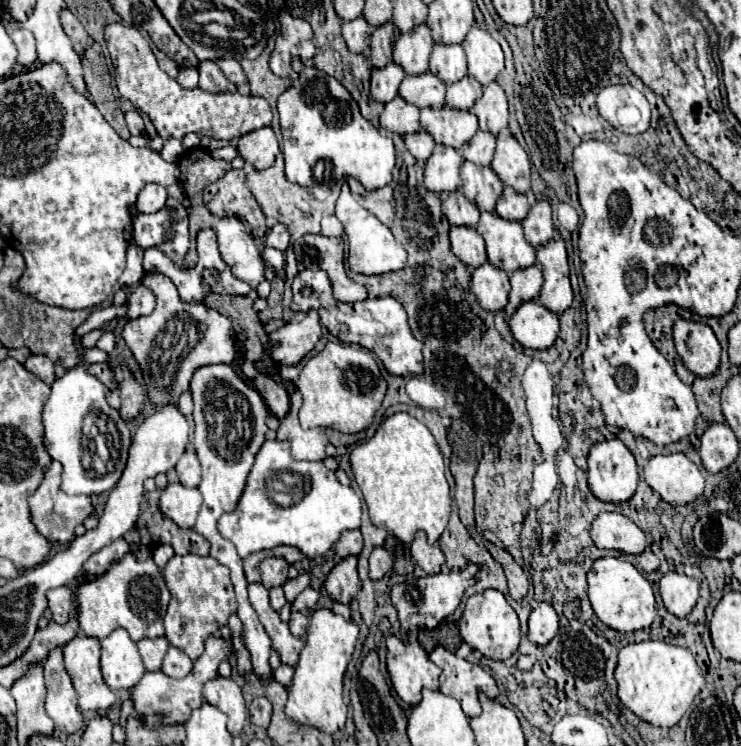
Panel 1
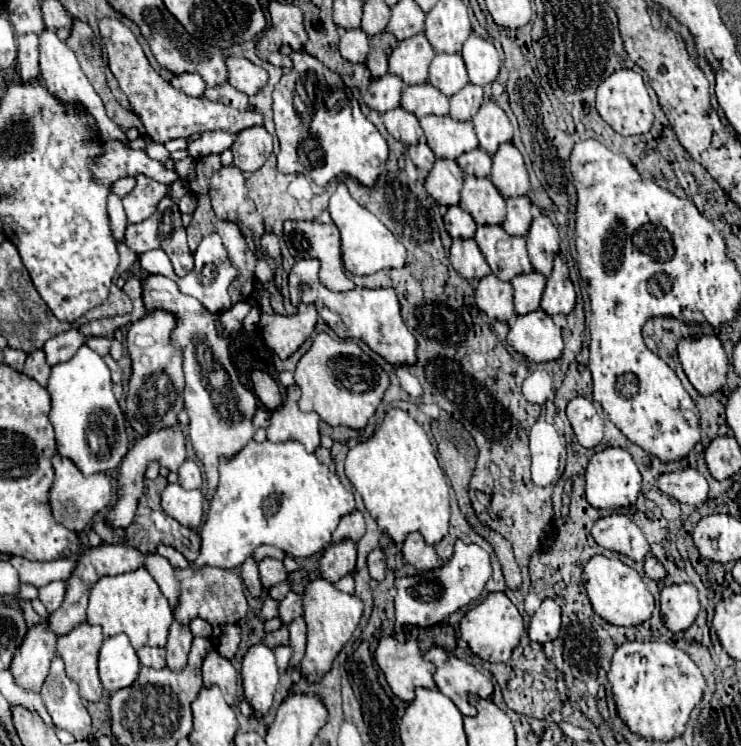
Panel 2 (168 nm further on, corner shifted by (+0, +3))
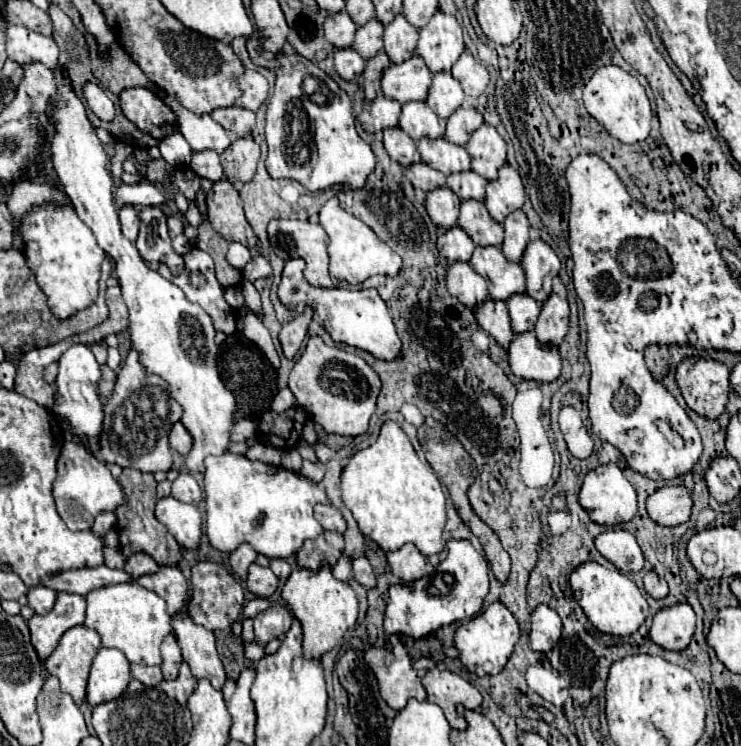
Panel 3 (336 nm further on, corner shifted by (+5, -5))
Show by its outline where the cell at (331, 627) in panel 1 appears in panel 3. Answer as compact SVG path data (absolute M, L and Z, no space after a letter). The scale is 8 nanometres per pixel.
M323 562L323 566L315 570L299 568L293 570L283 584L281 598L289 604L293 616L303 626L303 652L307 658L321 658L335 646L343 642L345 630L349 630L357 622L357 596L347 582L341 582L333 576L333 566Z

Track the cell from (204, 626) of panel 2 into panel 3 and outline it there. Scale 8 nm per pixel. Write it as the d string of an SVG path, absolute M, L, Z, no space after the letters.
M225 452L207 456L203 488L207 504L207 536L215 550L233 552L239 544L249 542L267 558L287 558L303 546L303 540L317 538L323 532L313 516L313 506L319 502L329 504L327 494L319 484L301 474Z

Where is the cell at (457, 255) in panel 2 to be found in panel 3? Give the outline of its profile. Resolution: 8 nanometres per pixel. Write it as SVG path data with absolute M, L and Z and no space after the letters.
M453 262L447 272L447 290L467 308L477 308L489 298L487 282L467 262Z

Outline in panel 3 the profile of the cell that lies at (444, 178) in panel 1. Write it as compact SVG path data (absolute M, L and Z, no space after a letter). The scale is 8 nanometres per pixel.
M443 186L443 188L437 188L435 192L427 194L425 208L435 226L449 230L449 228L457 226L459 204L461 204L461 200L447 186Z

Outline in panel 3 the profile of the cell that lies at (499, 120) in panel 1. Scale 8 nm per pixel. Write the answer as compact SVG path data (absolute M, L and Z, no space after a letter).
M483 124L471 134L471 140L467 144L471 170L487 180L495 180L499 168L505 164L505 150L507 144L499 136L499 132L493 126Z

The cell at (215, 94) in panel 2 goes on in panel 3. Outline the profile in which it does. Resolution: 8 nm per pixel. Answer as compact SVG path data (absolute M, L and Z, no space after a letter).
M217 108L215 112L211 112L211 118L215 122L219 122L225 130L237 134L237 138L245 138L251 134L253 126L255 126L255 114L251 110L245 108Z

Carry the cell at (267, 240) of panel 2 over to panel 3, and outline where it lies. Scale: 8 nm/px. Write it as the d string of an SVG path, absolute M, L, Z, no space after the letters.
M257 254L257 256L253 256L253 258L247 262L247 266L241 270L241 274L243 274L249 282L255 282L257 278L267 278L267 276L271 274L271 266L269 266L269 262L267 262L265 256Z

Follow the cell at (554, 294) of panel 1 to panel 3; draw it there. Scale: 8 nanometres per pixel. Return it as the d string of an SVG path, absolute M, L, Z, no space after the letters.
M551 294L543 304L539 320L535 324L535 336L541 344L559 346L569 330L569 304L559 300L557 294Z

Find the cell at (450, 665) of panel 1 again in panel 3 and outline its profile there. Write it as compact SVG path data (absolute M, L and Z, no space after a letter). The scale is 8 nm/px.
M429 658L415 660L413 668L419 668L425 672L421 682L427 690L427 700L441 706L451 728L457 728L457 730L467 728L465 718L457 716L457 706L463 704L469 710L479 708L481 706L481 692L473 684L463 680L461 676L449 672L447 668L437 666Z

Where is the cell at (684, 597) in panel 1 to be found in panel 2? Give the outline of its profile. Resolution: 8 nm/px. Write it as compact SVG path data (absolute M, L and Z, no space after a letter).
M690 582L666 586L660 592L660 608L666 628L670 628L672 632L682 632L694 622L700 610L696 586Z

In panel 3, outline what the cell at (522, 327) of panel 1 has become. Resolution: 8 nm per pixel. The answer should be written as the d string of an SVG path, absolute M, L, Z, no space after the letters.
M533 332L515 336L509 346L509 366L515 376L535 382L553 382L561 374L557 348L539 344Z

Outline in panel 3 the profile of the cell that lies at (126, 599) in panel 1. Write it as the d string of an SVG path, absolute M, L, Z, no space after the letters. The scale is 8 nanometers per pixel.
M137 582L113 584L87 594L85 626L99 632L103 646L121 650L129 662L145 666L161 666L159 646L167 634L171 634L171 616L165 600L151 590L141 588Z

